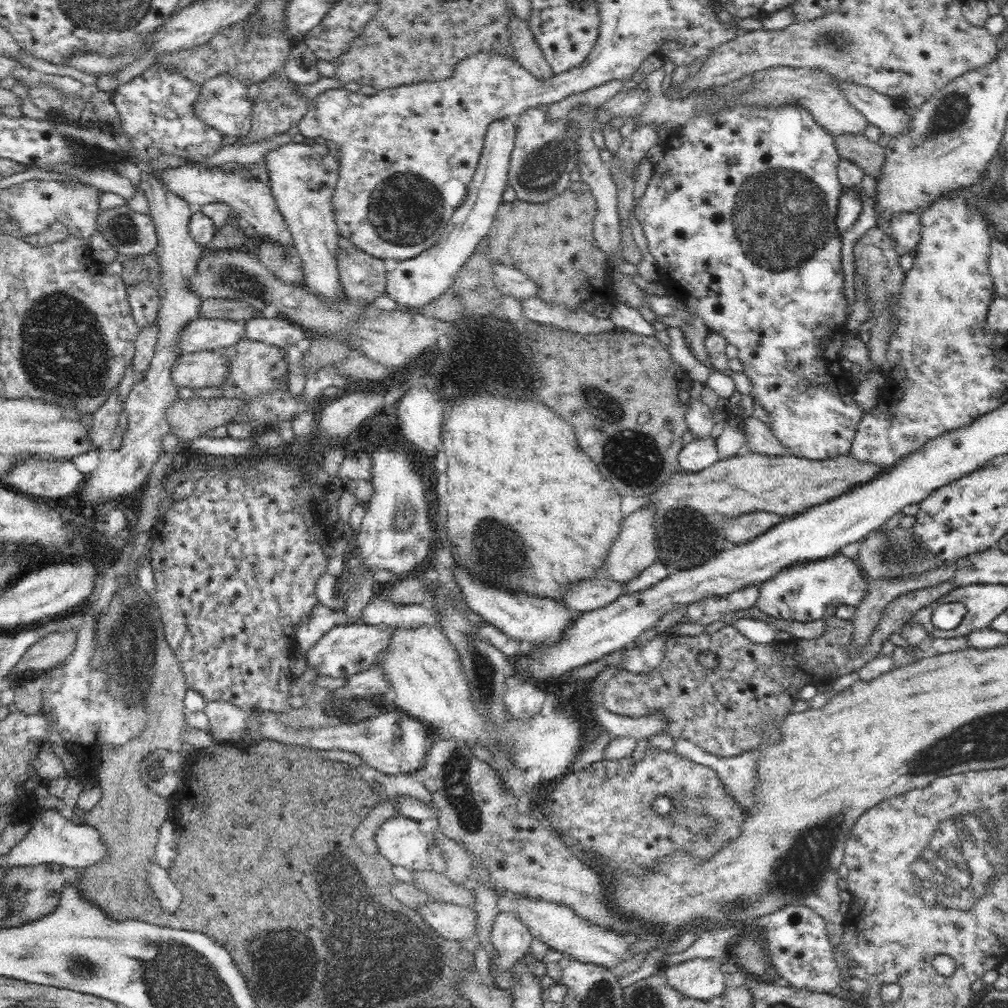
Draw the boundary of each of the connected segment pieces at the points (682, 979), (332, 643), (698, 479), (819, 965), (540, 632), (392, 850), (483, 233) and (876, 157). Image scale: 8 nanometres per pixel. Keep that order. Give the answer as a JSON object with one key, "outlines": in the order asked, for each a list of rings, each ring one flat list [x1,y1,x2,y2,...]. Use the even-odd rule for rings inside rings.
{"outlines":[[[696,958,696,960,686,960,684,962,669,966,665,970,664,976,667,983,681,992,682,995,696,1000,712,1000,721,997,724,992,725,980,724,972,720,970,724,962,718,962,711,958]],[[365,623,343,624,332,628,309,651,308,666,313,667,322,676,350,677,366,670,390,647,393,632,385,626,371,626]],[[741,451,734,456,717,460,716,462,714,462,714,464,711,464,704,470,700,470,698,472,681,471,680,473,670,476,670,480,668,480,666,484,662,484,662,486,658,488,658,490,656,490,656,492,654,492,652,496,650,496,649,503,644,504,642,507,645,507,646,505,654,505,654,507,656,507,656,510,654,510,654,528,656,528,656,545,658,545,658,558,660,562,664,563,664,565,668,567,668,575,672,576,672,574,674,574,675,572,704,564,708,559,716,556,720,551,724,549,727,538,725,537,723,524,726,519,730,517,737,517,738,515,744,515,748,511,766,511,780,515,783,518,786,518,788,514,793,514,795,516,800,514,800,512,808,510,808,508,818,506,818,504,826,504,828,500,834,500,834,498,838,498,838,496,842,496,842,494,850,492,850,490,852,490,854,486,858,486,858,484,874,480,876,476,882,474,884,469,886,469,886,467,882,468,868,461,862,462,858,459,854,459,854,456,850,454,835,456,834,458,829,458,826,460,810,460,804,457,796,456,794,454,774,456,758,454,757,452]],[[788,904,770,914,770,922,763,930,769,964,774,966,781,981,794,988,839,994,842,974,833,959,832,945,824,919,806,906]],[[453,559,451,560,451,568,461,589,462,600,483,622,498,628,504,635,508,636,508,639,519,643,529,642,536,649,548,647,557,644,575,622,575,614,562,601,489,586,483,580,479,580,477,576,472,576,467,570,457,566]],[[404,815,388,818,376,832,376,845,393,865,409,870,430,867,429,835,420,831,419,821]],[[500,118,488,127,475,176,469,185,464,203,452,216,440,240,414,258,399,261,393,272,387,275,385,294,397,303,397,308,420,309,426,303,437,299,456,280,461,268,468,265,469,258,476,252,476,246,486,237,498,208,503,203,506,185,509,184,511,153,515,144,517,124,515,118]],[[846,134,836,137,836,147,841,159,854,162,865,174,877,176,884,167,886,150,870,142,864,134]]]}

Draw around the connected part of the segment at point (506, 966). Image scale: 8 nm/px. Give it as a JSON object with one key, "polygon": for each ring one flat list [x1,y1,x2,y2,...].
{"polygon":[[501,911,490,932,490,941,496,949,496,960,492,962,494,972,511,970,517,960,529,952,532,937,518,913]]}

